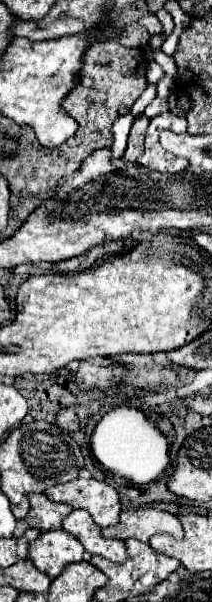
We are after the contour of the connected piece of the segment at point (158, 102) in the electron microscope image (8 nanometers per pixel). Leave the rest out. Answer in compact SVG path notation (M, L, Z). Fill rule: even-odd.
M155 98L147 108L145 108L145 116L147 118L153 118L153 116L157 116L157 114L161 114L161 112L165 112L165 110L169 110L169 104L167 104L167 100L161 100L161 98Z

